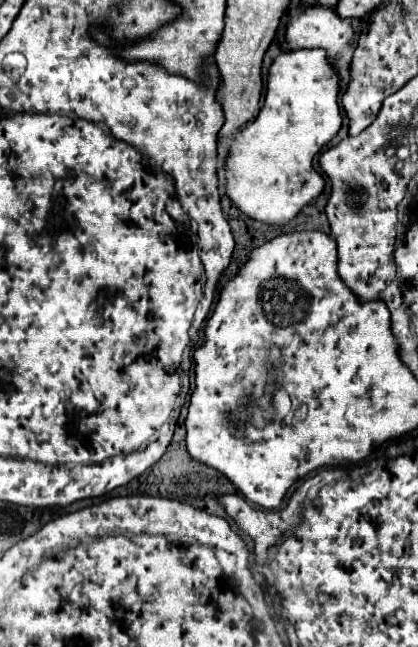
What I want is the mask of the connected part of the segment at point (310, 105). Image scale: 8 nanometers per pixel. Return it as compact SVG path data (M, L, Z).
M320 48L294 50L280 54L268 74L268 92L264 104L252 124L242 128L230 142L230 156L226 160L226 194L234 206L250 218L256 218L268 225L285 225L290 222L312 198L316 198L322 188L322 176L312 170L312 158L322 146L336 136L342 126L342 116L338 108L338 76L326 60L326 52Z

